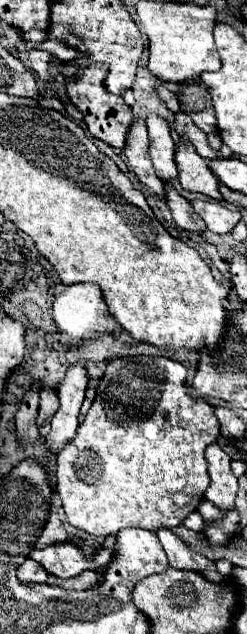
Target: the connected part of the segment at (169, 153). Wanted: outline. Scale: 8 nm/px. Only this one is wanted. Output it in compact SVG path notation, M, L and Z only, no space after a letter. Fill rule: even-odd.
M151 113L147 117L147 129L149 129L149 153L153 161L153 169L157 169L157 177L163 181L171 181L177 177L175 167L175 143L171 139L169 125L163 117L157 113Z

